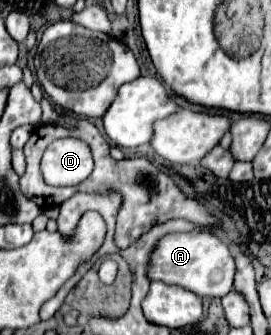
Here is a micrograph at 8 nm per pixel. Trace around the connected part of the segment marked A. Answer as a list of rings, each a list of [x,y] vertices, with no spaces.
[[[175,233],[163,237],[153,255],[149,277],[153,281],[165,281],[181,285],[199,297],[225,297],[233,289],[235,259],[225,241],[213,233]]]

